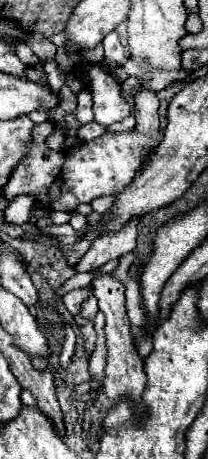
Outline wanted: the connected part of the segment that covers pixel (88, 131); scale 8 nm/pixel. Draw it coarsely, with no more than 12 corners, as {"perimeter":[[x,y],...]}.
{"perimeter":[[96,121],[80,127],[78,139],[92,141],[104,135],[106,127]]}

